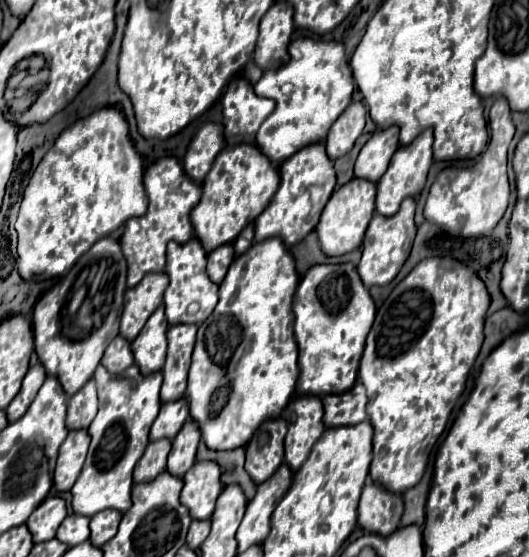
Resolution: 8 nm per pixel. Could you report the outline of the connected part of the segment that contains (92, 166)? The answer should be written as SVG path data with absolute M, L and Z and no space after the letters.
M103 107L68 126L24 190L16 220L20 276L24 280L46 280L66 274L94 242L126 220L144 216L148 198L142 176L142 158L128 136L128 122L120 110Z

